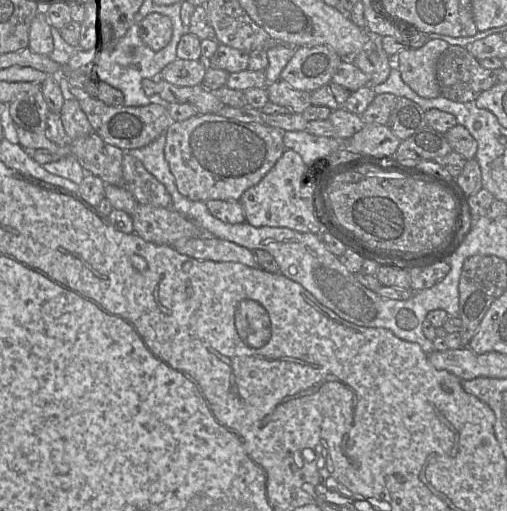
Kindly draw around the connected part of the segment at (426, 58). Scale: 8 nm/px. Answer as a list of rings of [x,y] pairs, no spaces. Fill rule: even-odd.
[[[433,39],[417,49],[405,48],[392,58],[402,80],[419,96],[432,99],[441,96],[436,67],[442,53],[449,47],[446,41]]]

